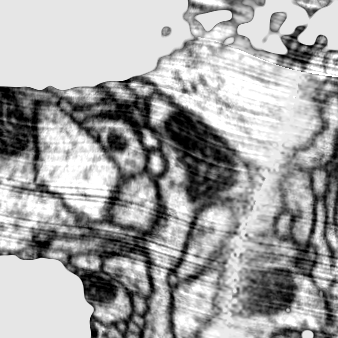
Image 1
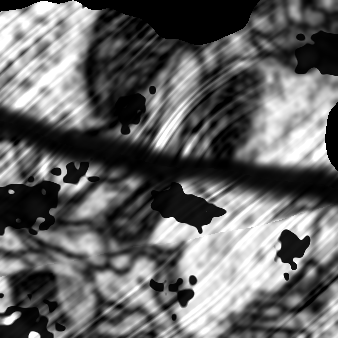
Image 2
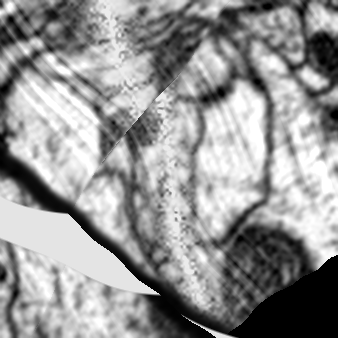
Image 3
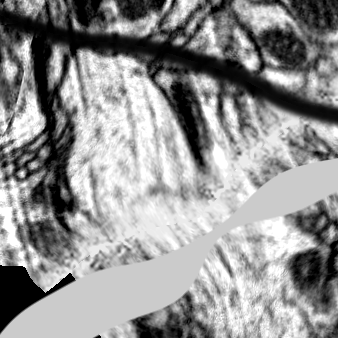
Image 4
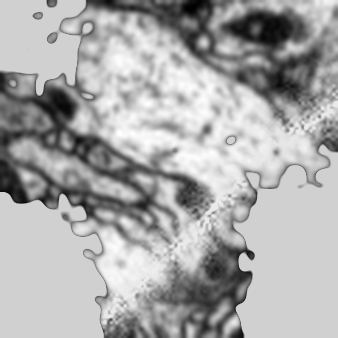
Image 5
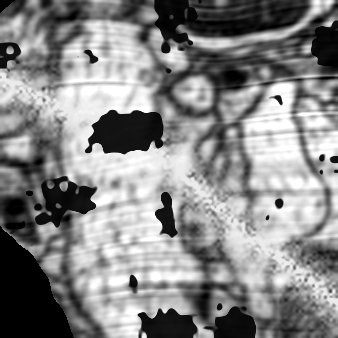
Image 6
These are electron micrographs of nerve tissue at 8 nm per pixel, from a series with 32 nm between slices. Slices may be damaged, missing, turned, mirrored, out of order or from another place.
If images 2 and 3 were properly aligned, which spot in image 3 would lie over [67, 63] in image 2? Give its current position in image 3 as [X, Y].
[310, 236]

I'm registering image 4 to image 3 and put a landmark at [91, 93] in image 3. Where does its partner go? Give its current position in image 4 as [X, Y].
[138, 66]

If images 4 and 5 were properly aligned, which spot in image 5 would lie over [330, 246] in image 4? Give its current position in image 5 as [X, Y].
[61, 130]

